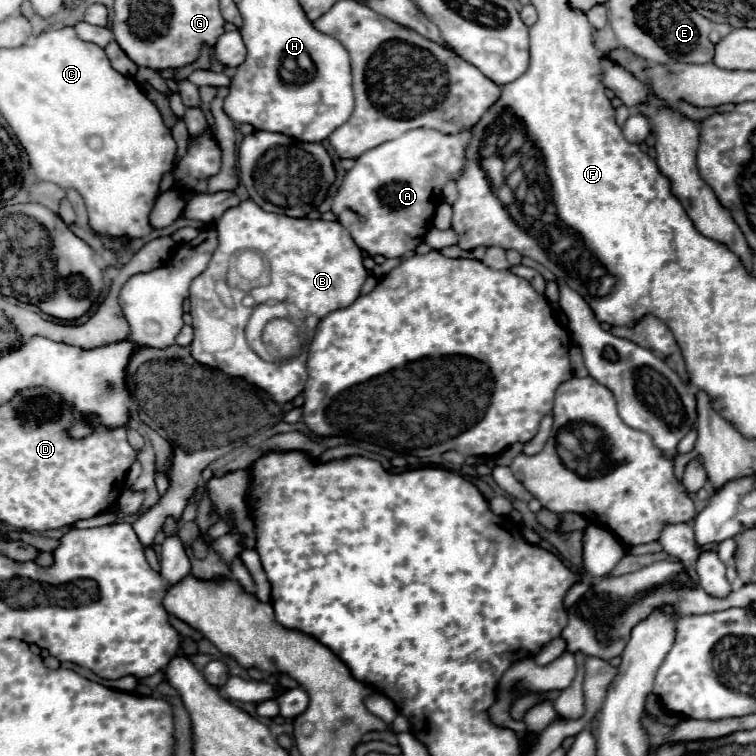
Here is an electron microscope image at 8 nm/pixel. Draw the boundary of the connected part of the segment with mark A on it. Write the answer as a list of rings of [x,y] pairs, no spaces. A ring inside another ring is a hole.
[[[414,129],[356,159],[334,195],[332,213],[350,231],[360,249],[368,255],[402,257],[422,243],[432,225],[442,187],[462,173],[470,133],[444,135],[434,129]]]

